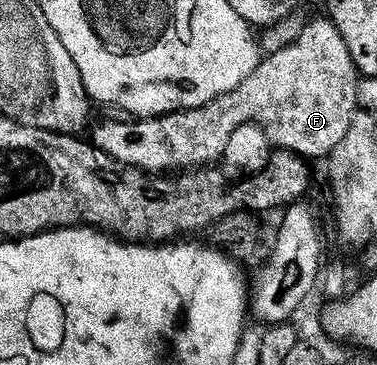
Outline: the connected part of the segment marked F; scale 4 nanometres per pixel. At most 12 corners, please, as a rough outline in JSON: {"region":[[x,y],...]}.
{"region":[[329,17],[307,19],[229,93],[90,128],[143,171],[214,164],[242,123],[330,156],[360,74]]}

